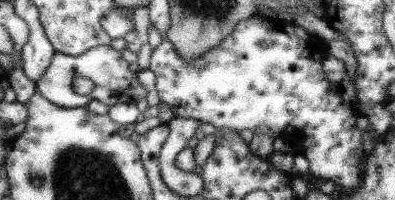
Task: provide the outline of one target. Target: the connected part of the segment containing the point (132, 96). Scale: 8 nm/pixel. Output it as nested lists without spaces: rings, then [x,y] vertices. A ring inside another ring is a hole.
[[[109,45],[93,47],[77,56],[55,52],[42,79],[33,85],[40,97],[61,108],[85,108],[91,101],[103,103],[108,108],[117,103],[135,105],[146,95],[144,87],[136,79],[136,73],[129,71],[128,63],[122,59],[120,52],[114,51]],[[75,77],[84,77],[93,82],[93,88],[87,96],[74,93],[71,84]]]

